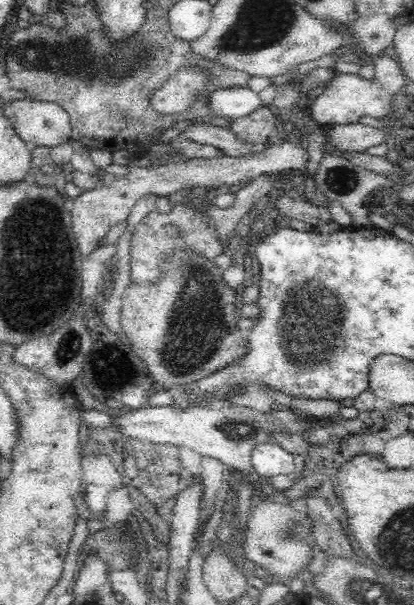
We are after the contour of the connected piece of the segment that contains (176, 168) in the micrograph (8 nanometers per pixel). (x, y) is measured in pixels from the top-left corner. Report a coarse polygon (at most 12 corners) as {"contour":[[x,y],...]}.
{"contour":[[301,142],[258,154],[178,159],[85,190],[72,216],[83,259],[137,197],[183,187],[237,190],[307,165]]}

